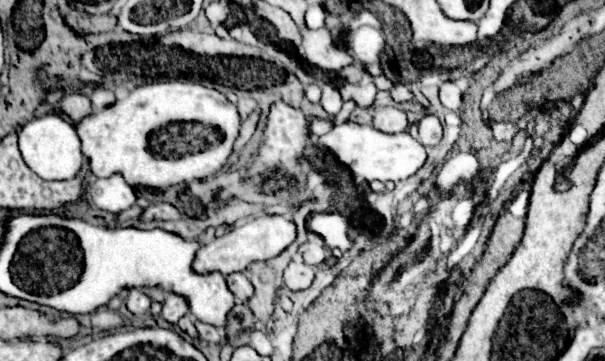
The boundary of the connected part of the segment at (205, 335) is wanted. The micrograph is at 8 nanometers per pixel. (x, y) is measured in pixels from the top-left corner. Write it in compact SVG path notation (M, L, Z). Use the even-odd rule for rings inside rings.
M196 322L196 330L198 330L200 338L206 340L206 342L220 342L220 338L222 338L222 334L216 326L210 326L210 324L204 324L204 322Z

